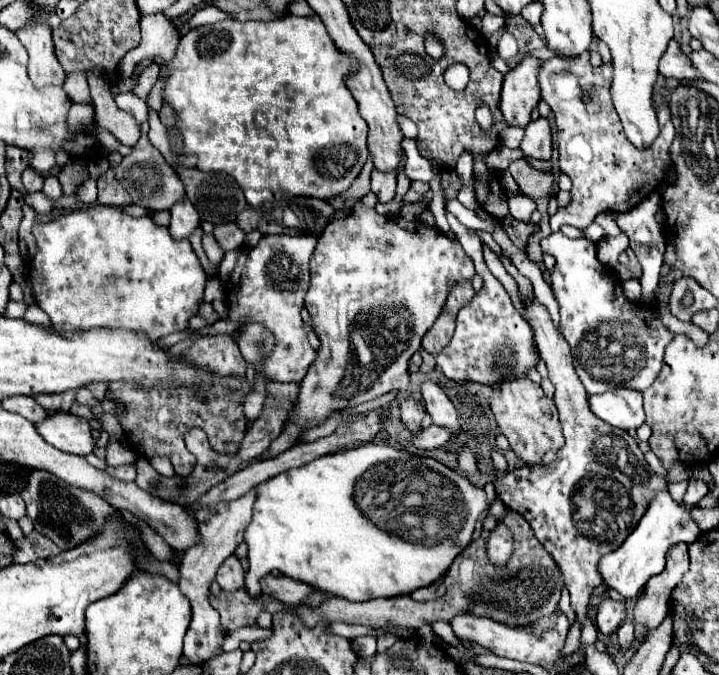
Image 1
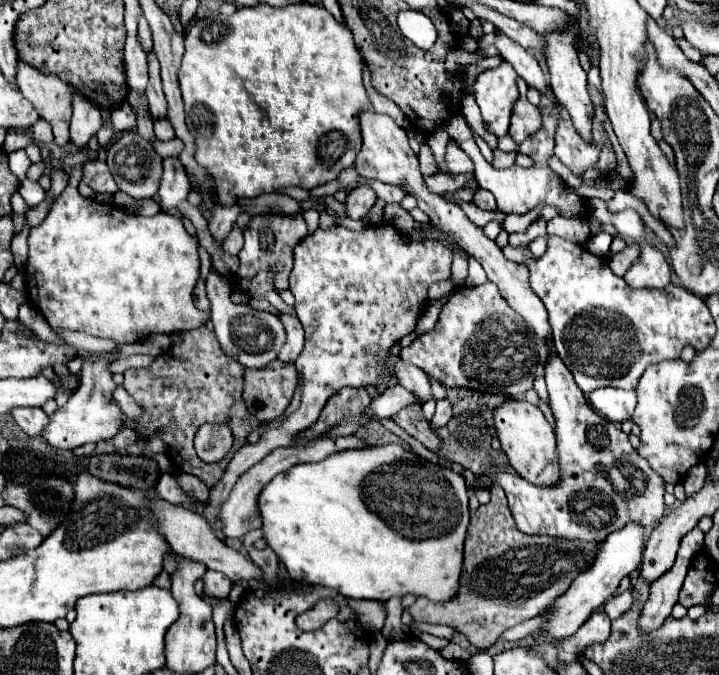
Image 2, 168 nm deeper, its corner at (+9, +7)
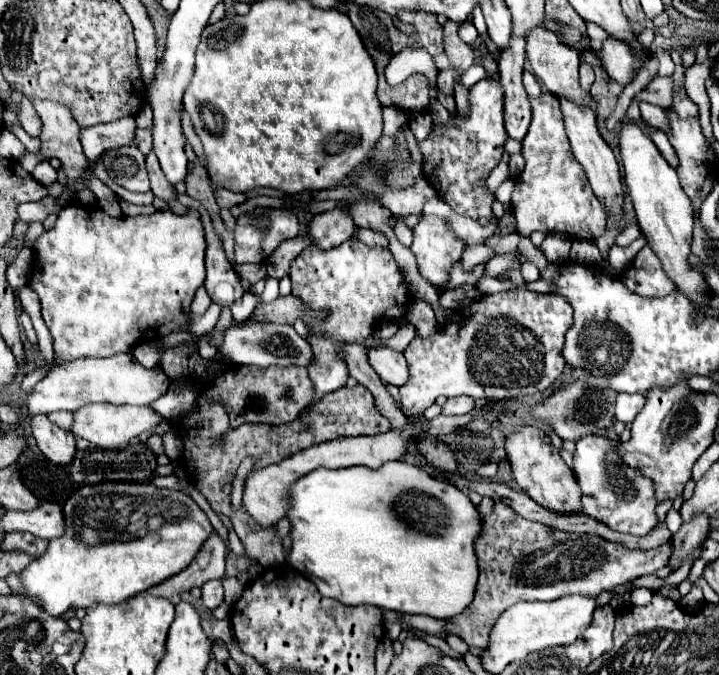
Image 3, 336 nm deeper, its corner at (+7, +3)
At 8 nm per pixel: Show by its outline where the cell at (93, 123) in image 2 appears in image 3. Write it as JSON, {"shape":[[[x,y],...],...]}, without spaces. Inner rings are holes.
{"shape":[[[134,115],[112,121],[108,125],[86,127],[80,133],[80,141],[82,141],[82,147],[84,147],[84,153],[86,153],[88,161],[92,161],[92,163],[96,163],[100,153],[104,153],[108,149],[130,147],[130,145],[136,147]]]}

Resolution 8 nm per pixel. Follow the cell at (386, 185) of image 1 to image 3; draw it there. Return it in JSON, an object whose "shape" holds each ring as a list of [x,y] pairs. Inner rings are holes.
{"shape":[[[336,207],[332,211],[320,213],[308,223],[308,239],[322,251],[338,247],[354,235],[354,221],[348,211]]]}

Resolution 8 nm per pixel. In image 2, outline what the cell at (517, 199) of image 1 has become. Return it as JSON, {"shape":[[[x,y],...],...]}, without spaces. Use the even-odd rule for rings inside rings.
{"shape":[[[556,107],[542,109],[542,121],[544,121],[542,129],[518,147],[520,153],[526,153],[534,159],[536,165],[532,169],[524,169],[518,165],[512,165],[508,169],[494,169],[490,163],[486,163],[486,159],[482,157],[482,153],[474,141],[474,135],[472,135],[472,131],[462,115],[458,115],[456,119],[450,119],[450,123],[446,125],[446,131],[448,131],[450,139],[454,139],[470,155],[470,159],[474,161],[474,167],[476,167],[474,177],[476,177],[478,185],[482,189],[488,189],[496,197],[500,211],[525,214],[540,203],[544,203],[544,205],[558,207],[560,215],[564,215],[564,217],[582,217],[586,213],[586,199],[580,197],[574,187],[564,185],[564,181],[548,167],[548,159],[550,159],[552,149],[554,149],[554,131],[556,131],[556,123],[558,123],[558,109]]]}

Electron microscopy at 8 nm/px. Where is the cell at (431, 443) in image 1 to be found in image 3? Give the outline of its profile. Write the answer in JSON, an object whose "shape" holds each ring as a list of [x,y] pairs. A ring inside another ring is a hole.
{"shape":[[[452,397],[446,401],[446,405],[442,407],[442,413],[444,415],[464,415],[464,413],[470,413],[474,409],[476,401],[474,399],[468,399],[468,397]]]}

